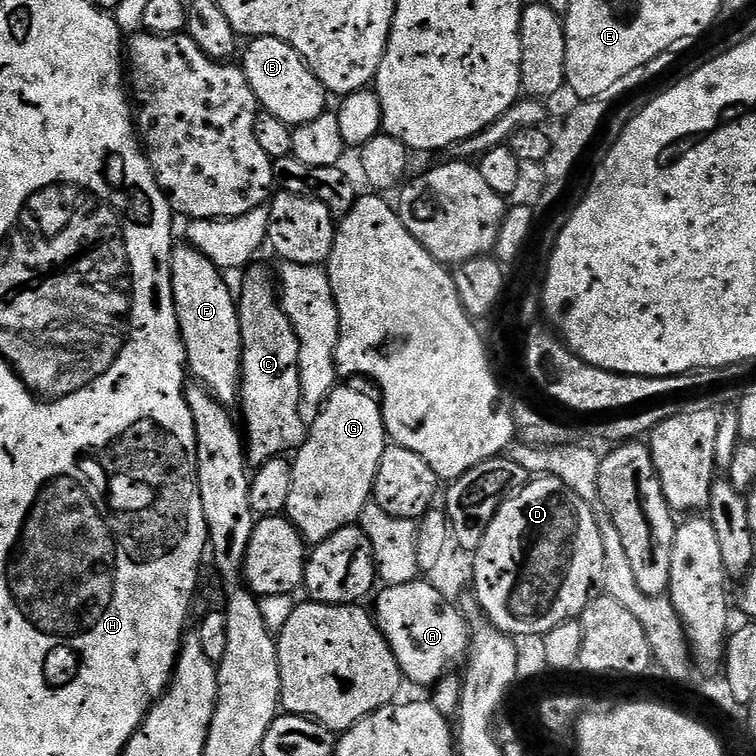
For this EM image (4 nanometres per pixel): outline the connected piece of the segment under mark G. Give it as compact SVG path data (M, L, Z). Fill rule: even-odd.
M333 388L328 399L319 405L317 412L320 413L310 420L303 444L295 449L292 460L292 489L286 515L309 545L318 545L338 530L355 525L364 507L372 500L372 487L376 481L378 466L390 443L388 431L384 429L381 401L373 396L360 388Z

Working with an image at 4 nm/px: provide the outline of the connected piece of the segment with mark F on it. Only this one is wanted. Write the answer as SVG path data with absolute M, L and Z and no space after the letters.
M191 246L173 247L172 250L172 293L176 303L176 317L180 336L184 339L184 352L188 355L187 371L192 372L197 381L203 384L221 404L232 406L240 395L240 363L242 362L242 334L240 333L240 313L238 300L224 281L225 273L206 258L198 249Z

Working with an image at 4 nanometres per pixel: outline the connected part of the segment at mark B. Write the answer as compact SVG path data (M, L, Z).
M257 36L247 41L242 67L261 109L290 125L314 122L329 111L330 93L308 68L308 64L286 42L269 36Z

